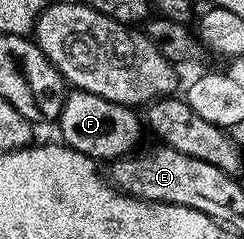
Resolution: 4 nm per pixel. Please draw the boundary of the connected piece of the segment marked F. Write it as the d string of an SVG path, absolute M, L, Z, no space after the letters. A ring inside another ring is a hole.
M70 90L66 94L65 103L61 106L60 142L98 161L121 159L138 150L137 142L141 139L143 123L140 118L137 120L137 113L132 107L126 107L125 104L115 101L107 101L95 93Z

